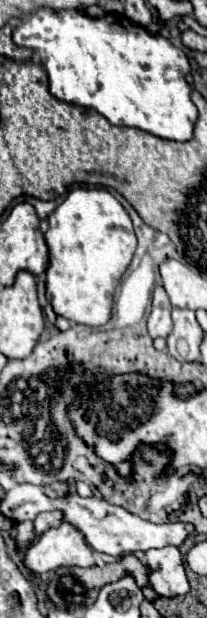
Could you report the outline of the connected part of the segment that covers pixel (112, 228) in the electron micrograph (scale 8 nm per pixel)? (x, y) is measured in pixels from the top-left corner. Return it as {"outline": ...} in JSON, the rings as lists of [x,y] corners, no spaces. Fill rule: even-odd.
{"outline":[[[77,187],[47,221],[47,297],[53,311],[87,327],[105,325],[111,317],[115,287],[137,249],[137,237],[127,211],[107,189]]]}

